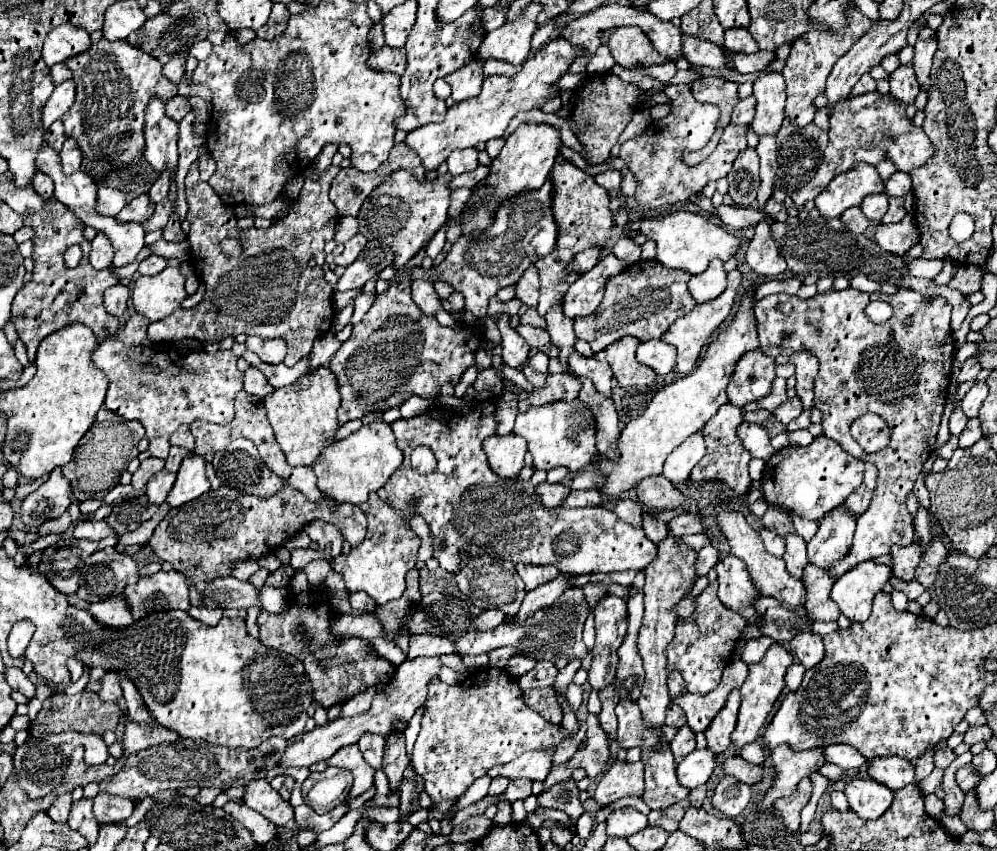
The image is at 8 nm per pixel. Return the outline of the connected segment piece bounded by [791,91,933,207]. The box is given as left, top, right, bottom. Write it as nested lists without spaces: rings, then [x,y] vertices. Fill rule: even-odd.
[[[879,91],[863,93],[859,97],[849,97],[835,105],[835,113],[829,117],[829,145],[825,149],[825,157],[815,173],[815,177],[797,193],[791,195],[797,207],[803,207],[807,201],[815,199],[829,181],[853,169],[857,161],[865,161],[869,165],[877,165],[883,159],[893,161],[897,171],[911,173],[913,169],[925,165],[925,161],[933,155],[933,145],[921,127],[913,125],[913,121],[905,113],[903,101],[897,101],[891,95],[883,95]]]

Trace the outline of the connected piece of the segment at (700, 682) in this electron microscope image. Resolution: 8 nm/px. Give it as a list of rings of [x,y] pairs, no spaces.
[[[709,583],[705,591],[695,597],[693,615],[677,621],[675,637],[665,649],[669,663],[667,667],[677,669],[683,675],[689,693],[705,695],[713,691],[719,685],[721,673],[729,663],[745,627],[747,627],[747,619],[741,613],[725,607],[717,597],[717,583]]]

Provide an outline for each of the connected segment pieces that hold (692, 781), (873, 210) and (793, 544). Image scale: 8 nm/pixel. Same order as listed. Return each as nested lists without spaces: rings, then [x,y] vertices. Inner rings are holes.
[[[695,749],[691,755],[687,755],[677,765],[677,781],[681,787],[695,789],[699,785],[705,785],[713,769],[717,767],[715,753],[709,749]]]
[[[877,193],[877,195],[865,197],[859,207],[869,221],[881,221],[881,217],[887,213],[887,195]]]
[[[789,535],[785,537],[787,549],[785,549],[785,563],[787,563],[787,571],[795,577],[801,577],[803,567],[807,565],[807,553],[805,553],[805,541],[799,535]]]

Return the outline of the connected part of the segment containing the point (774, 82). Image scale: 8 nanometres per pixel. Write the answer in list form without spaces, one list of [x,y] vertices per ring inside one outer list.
[[[767,65],[759,71],[759,77],[753,83],[753,97],[757,99],[755,117],[751,127],[757,135],[771,133],[775,135],[783,121],[783,105],[785,105],[785,79],[779,71],[773,71]]]

